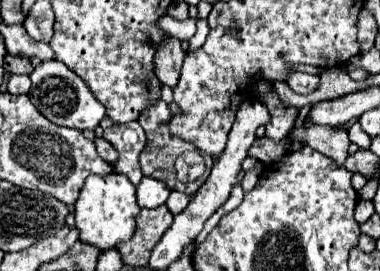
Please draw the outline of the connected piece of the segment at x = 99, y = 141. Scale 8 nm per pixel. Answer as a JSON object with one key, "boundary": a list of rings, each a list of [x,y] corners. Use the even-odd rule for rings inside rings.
{"boundary":[[[95,138],[95,146],[97,146],[97,154],[99,154],[103,160],[107,160],[109,164],[115,164],[115,160],[117,160],[117,152],[115,152],[115,148],[113,148],[107,140],[103,140],[103,138]]]}

